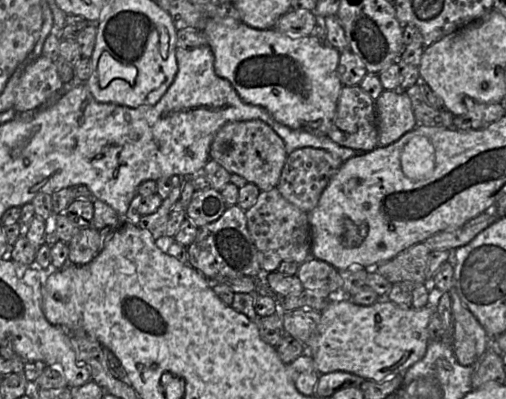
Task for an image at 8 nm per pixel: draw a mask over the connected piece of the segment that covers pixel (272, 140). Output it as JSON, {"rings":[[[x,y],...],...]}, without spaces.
{"rings":[[[250,120],[225,124],[215,135],[210,158],[231,174],[237,174],[256,185],[260,191],[277,187],[287,153],[282,138],[265,122]]]}

